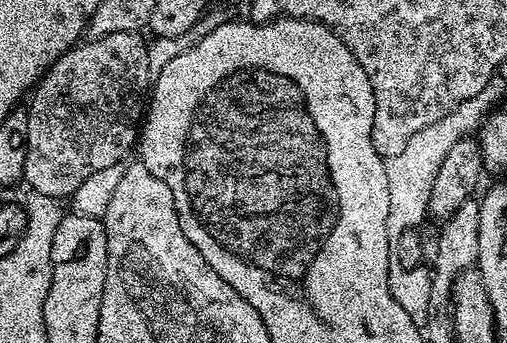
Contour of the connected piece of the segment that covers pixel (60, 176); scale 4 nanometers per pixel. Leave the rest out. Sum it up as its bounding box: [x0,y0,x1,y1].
[24,31,152,201]

